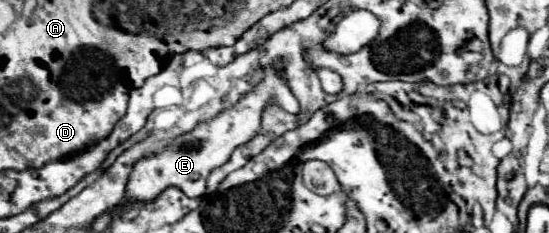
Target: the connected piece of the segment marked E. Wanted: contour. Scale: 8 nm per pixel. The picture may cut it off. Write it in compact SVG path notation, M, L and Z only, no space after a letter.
M269 69L265 79L251 93L247 93L237 105L233 105L231 109L225 109L209 123L197 125L191 133L177 137L161 153L153 157L145 157L139 163L135 163L135 169L127 183L127 199L153 201L157 193L161 193L165 187L171 187L171 185L181 189L187 197L203 197L209 171L223 165L235 147L247 143L257 133L261 111L271 99L279 101L279 107L283 107L287 113L293 113L293 115L299 113L299 101L295 99L295 95L289 91L285 81L279 79L273 69Z

